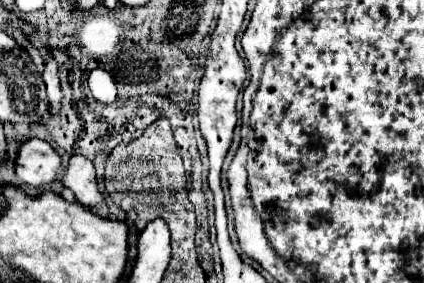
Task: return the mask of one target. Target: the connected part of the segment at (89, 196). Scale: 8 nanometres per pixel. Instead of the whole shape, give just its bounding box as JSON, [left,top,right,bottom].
[61,156,105,206]

